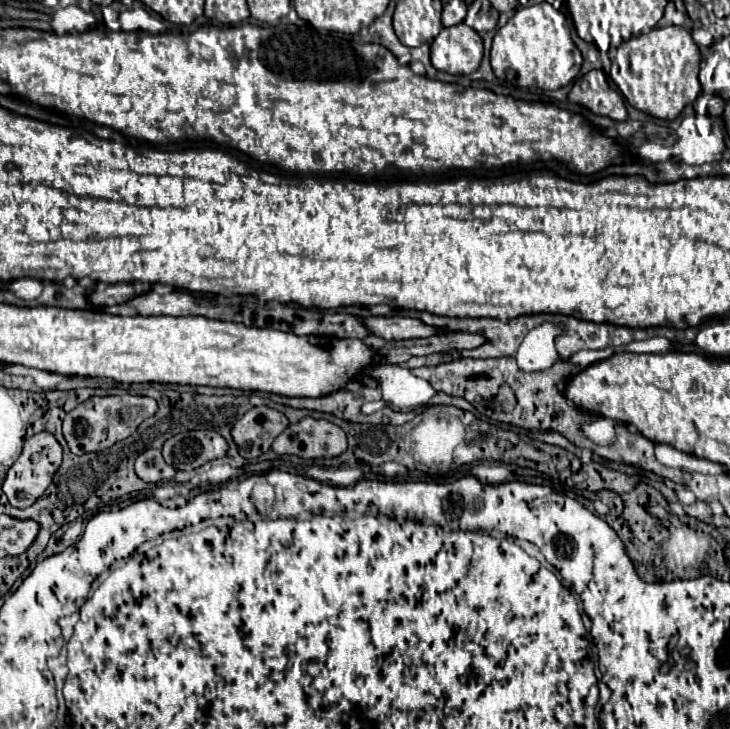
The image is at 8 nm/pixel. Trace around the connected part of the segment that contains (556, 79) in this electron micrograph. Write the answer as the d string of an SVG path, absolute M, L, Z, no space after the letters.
M548 2L516 10L516 14L496 32L490 60L498 80L512 86L542 90L558 90L566 86L578 76L582 66L580 50L570 38L564 14L554 10Z

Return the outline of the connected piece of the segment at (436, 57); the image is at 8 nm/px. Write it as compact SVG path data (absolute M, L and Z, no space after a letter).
M464 22L442 28L430 44L430 60L436 70L454 76L468 76L480 66L482 38Z

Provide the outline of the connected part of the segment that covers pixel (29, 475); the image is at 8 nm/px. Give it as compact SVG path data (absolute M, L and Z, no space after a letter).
M38 432L38 434L30 436L28 440L24 440L22 454L18 456L18 460L8 470L4 486L2 486L10 504L16 508L26 508L26 506L34 504L36 498L42 496L44 490L50 486L52 476L58 470L60 462L62 462L62 446L58 444L58 440L50 432Z

